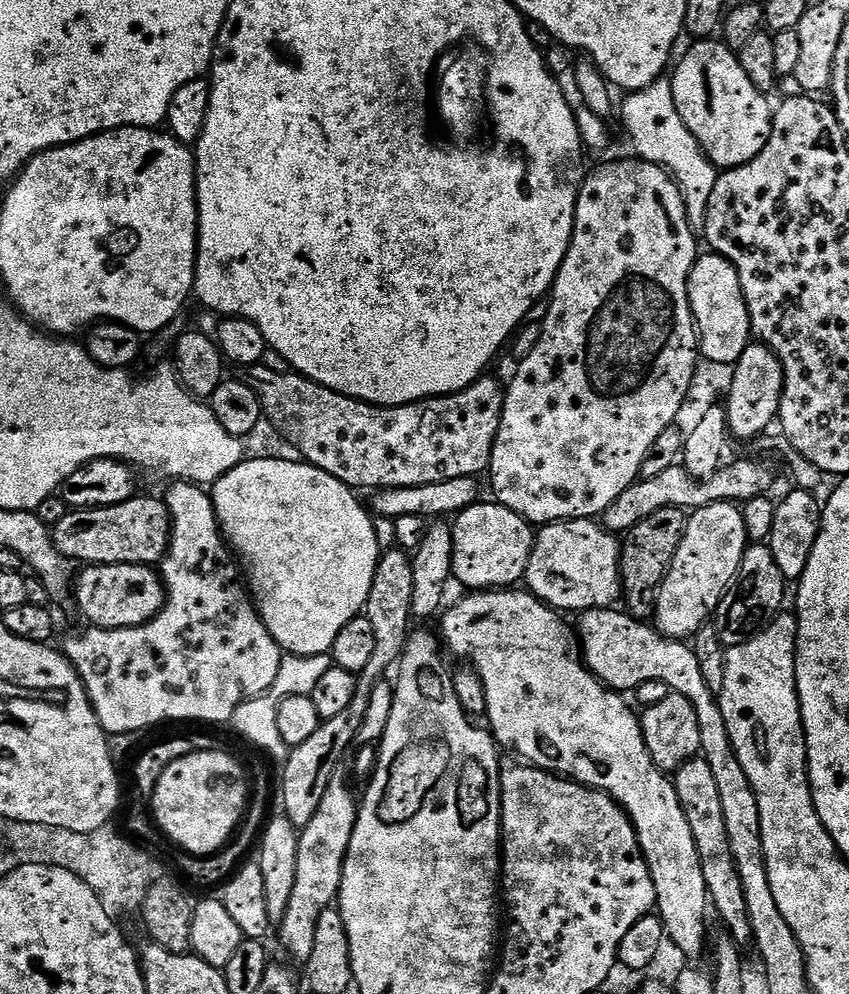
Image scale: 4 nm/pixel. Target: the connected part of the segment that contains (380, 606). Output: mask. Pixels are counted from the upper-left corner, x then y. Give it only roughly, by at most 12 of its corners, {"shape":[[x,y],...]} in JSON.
{"shape":[[385,551],[366,615],[374,658],[400,657],[413,623],[413,557]]}

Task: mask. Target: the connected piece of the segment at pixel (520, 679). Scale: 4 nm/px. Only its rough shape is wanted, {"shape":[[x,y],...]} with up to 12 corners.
{"shape":[[527,590],[443,613],[487,727],[627,812],[684,956],[706,878],[641,717]]}

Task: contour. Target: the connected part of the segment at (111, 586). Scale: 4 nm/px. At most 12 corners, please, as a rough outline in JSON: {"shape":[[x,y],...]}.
{"shape":[[94,564],[74,600],[97,628],[137,628],[164,608],[157,569]]}

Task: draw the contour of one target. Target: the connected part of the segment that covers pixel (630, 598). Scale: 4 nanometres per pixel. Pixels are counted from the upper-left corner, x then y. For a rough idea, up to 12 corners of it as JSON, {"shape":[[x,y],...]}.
{"shape":[[685,509],[650,514],[623,537],[622,600],[635,620],[656,594],[688,525]]}

